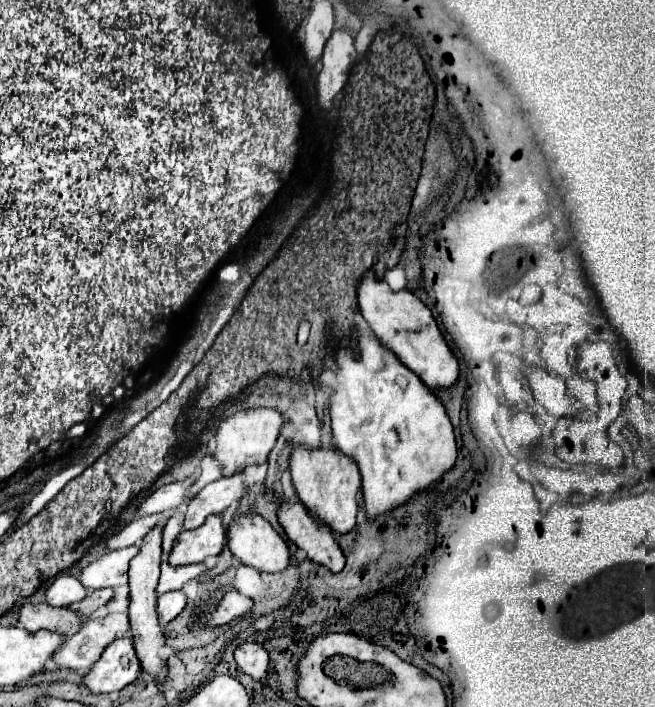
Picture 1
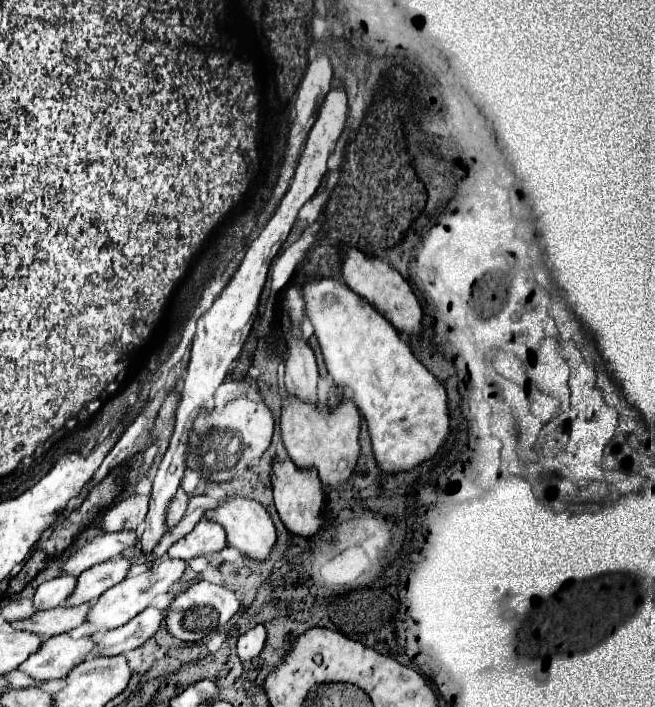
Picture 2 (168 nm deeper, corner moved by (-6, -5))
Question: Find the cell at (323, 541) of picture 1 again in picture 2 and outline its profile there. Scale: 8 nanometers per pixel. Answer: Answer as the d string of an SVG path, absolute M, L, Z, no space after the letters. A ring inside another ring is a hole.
M286 459L284 463L274 463L274 473L276 473L276 479L272 479L274 503L286 529L292 535L300 535L300 537L314 537L320 531L324 531L324 519L320 515L324 507L324 491L316 471L298 469L296 465L292 465L290 459Z

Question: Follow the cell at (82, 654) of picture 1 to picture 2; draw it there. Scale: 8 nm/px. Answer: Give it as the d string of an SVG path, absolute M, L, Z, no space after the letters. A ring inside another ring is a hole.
M60 633L50 637L46 645L42 645L38 653L34 653L34 657L28 657L26 665L22 665L20 671L28 673L36 681L66 677L66 673L86 661L86 657L90 657L94 649L96 643L90 635L72 639L68 633Z

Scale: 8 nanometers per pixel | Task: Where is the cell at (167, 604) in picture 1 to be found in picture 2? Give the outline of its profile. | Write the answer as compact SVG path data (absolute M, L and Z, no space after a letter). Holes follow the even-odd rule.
M148 607L142 613L138 613L130 623L106 631L104 637L98 641L98 655L122 655L130 649L142 647L148 639L154 637L154 633L164 625L166 615L162 609Z

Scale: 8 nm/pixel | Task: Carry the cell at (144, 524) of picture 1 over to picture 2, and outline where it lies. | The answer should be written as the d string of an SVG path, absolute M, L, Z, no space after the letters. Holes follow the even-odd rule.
M116 531L116 533L104 533L96 537L94 541L86 543L76 555L68 559L68 563L62 567L64 573L80 575L82 571L110 561L114 557L120 557L126 549L138 545L138 531Z

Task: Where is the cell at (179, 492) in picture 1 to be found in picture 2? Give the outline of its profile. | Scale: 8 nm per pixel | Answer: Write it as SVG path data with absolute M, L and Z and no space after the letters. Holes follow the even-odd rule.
M132 495L114 503L102 517L100 527L104 531L122 531L122 529L138 529L148 513L148 495Z

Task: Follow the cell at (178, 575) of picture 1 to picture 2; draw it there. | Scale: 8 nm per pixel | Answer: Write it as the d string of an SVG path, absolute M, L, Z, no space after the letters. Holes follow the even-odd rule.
M166 555L160 559L156 571L146 571L138 577L128 577L124 579L122 583L110 587L106 593L102 593L94 605L94 609L90 611L90 617L88 617L88 623L94 625L98 631L106 631L106 629L116 629L116 627L122 627L124 623L128 623L134 615L138 615L140 611L144 611L146 607L152 605L154 597L156 595L162 595L162 593L170 593L170 589L174 589L184 571L186 571L186 561L170 561Z

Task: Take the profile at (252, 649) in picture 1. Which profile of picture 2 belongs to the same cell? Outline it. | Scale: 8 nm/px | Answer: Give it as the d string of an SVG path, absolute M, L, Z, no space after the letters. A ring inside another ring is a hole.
M256 625L248 633L244 633L238 639L238 657L240 657L240 661L252 661L252 659L260 657L262 649L264 649L264 641L266 641L264 625Z

